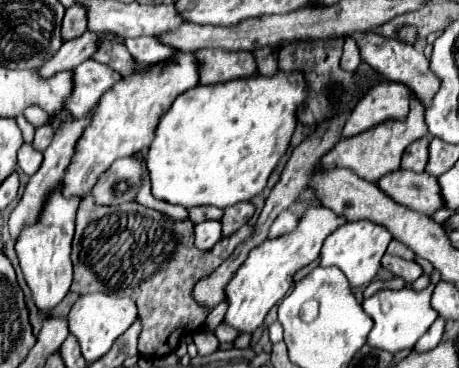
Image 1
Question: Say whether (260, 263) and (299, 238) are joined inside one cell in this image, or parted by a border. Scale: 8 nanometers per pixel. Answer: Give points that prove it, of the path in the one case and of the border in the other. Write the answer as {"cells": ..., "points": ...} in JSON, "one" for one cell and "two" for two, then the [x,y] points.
{"cells":"one","points":[[280,256]]}

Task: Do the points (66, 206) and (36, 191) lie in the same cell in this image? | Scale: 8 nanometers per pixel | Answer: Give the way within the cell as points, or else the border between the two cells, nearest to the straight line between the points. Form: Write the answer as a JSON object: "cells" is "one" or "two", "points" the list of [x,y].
{"cells":"two","points":[[36,222],[39,220],[40,211],[44,208],[44,203],[47,201],[48,193],[53,188],[56,188],[56,185],[61,184]]}

